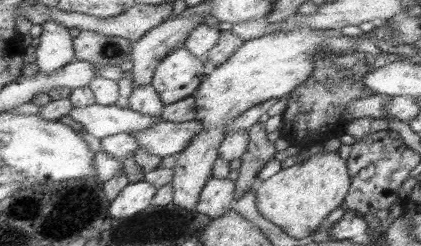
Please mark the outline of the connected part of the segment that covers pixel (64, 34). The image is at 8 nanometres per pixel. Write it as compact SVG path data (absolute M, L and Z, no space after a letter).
M52 20L41 25L42 33L34 54L34 63L38 64L39 72L51 74L76 61L70 29Z

